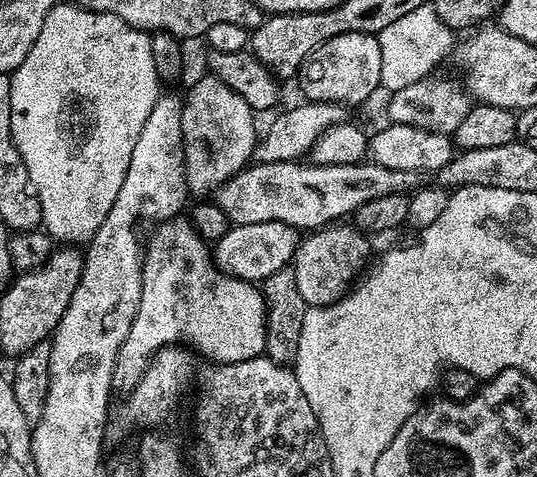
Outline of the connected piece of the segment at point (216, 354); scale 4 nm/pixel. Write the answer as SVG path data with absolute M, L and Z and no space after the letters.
M189 219L163 220L145 241L142 257L142 293L140 294L140 326L130 329L128 338L116 354L112 370L111 389L115 393L129 394L146 373L154 355L167 346L185 342L196 350L199 357L207 356L210 362L235 364L248 358L263 355L266 350L266 298L257 283L230 276L215 266L207 241L191 226Z

